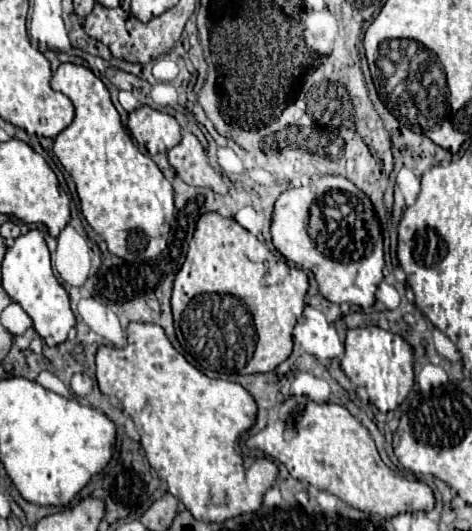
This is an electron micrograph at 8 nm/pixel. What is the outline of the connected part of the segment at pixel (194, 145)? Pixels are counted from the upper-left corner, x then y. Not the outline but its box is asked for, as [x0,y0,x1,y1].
[169,132,227,194]

